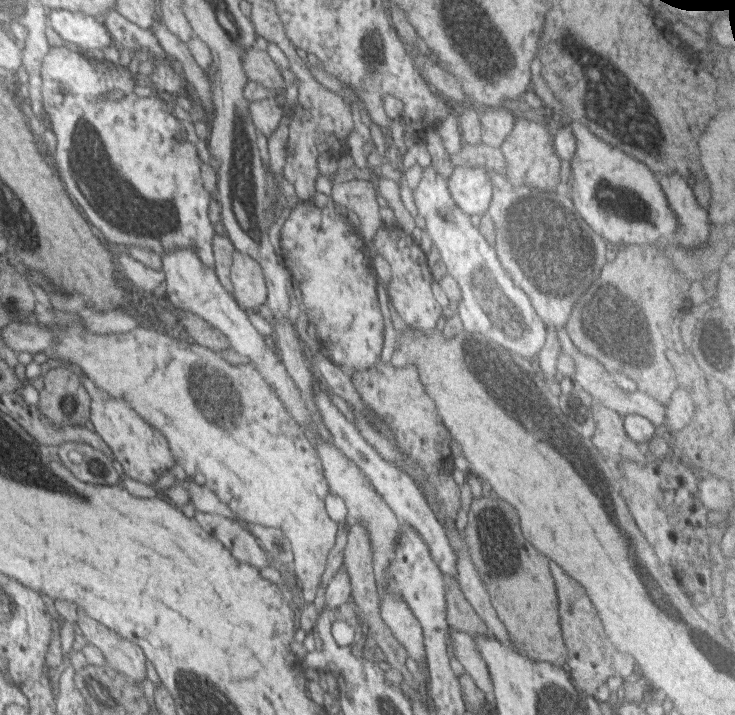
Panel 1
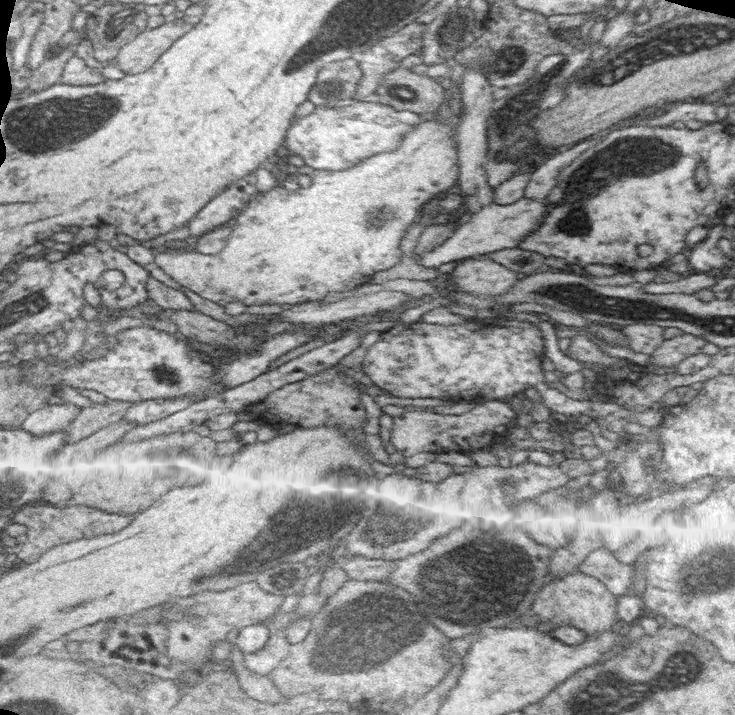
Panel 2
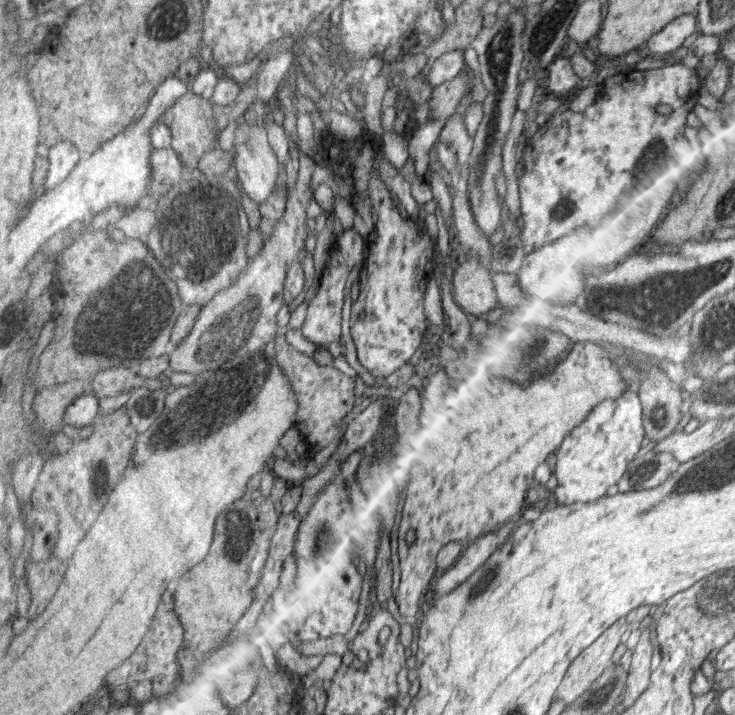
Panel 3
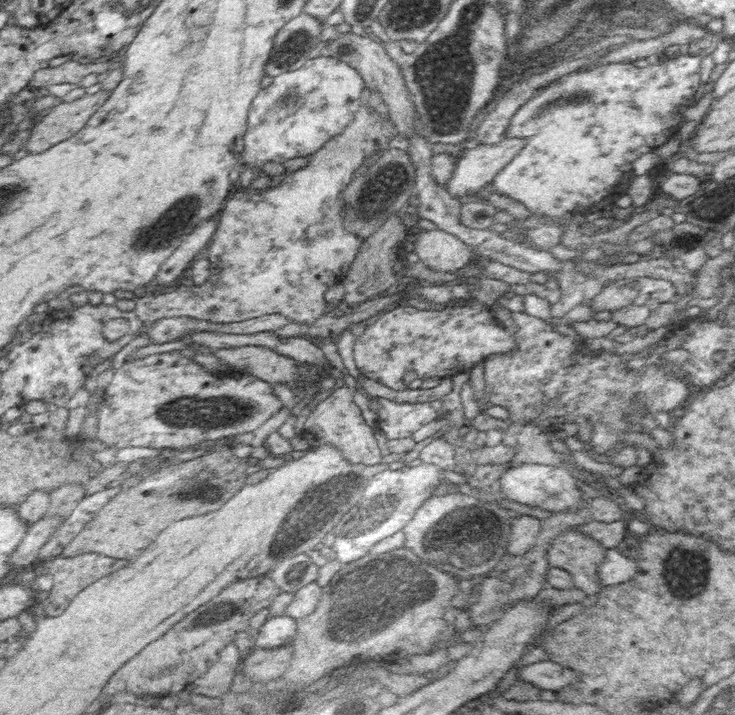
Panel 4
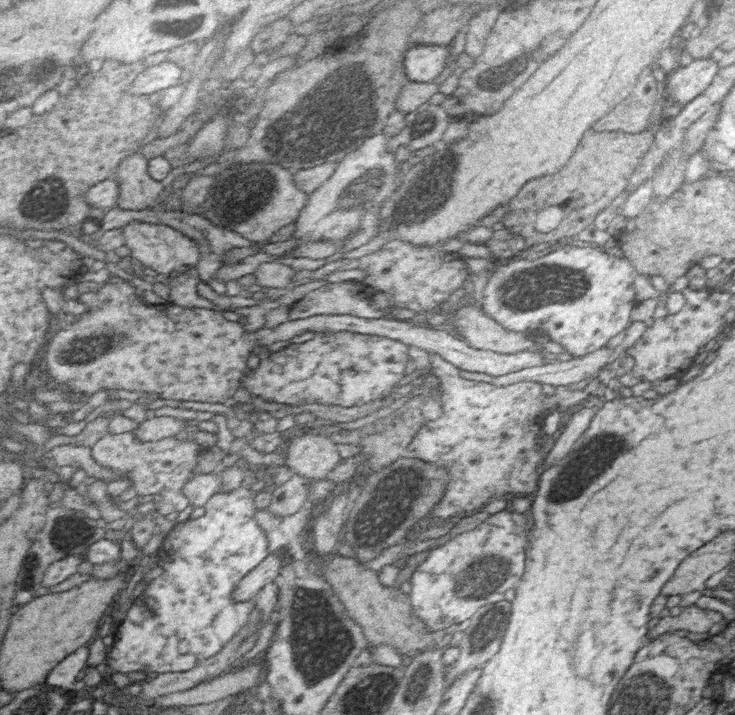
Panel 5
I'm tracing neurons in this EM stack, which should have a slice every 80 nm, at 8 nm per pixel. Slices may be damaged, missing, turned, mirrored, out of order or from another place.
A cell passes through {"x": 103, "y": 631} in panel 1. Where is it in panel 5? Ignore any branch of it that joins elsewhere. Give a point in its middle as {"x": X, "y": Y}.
{"x": 696, "y": 568}

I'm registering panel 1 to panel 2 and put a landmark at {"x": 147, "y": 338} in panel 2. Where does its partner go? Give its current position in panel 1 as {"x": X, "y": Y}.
{"x": 388, "y": 588}

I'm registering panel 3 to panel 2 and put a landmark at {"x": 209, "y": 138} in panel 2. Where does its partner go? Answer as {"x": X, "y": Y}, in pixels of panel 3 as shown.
{"x": 538, "y": 578}

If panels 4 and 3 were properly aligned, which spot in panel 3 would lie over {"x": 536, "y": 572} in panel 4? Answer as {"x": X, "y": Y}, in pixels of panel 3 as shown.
{"x": 164, "y": 159}

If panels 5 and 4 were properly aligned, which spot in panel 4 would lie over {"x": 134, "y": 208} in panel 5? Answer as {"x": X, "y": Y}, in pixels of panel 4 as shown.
{"x": 584, "y": 542}

